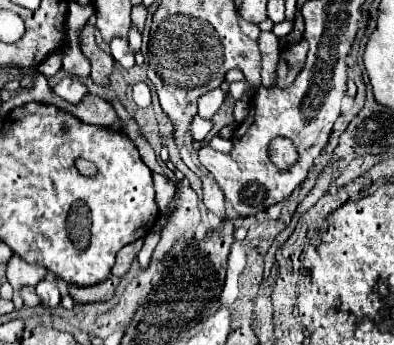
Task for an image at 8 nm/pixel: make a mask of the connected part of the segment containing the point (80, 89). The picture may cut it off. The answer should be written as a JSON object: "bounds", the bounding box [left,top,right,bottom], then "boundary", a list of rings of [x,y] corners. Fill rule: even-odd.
{"bounds":[51,78,89,104],"boundary":[[[63,78],[59,84],[55,84],[53,88],[51,88],[59,98],[63,98],[65,102],[69,102],[69,104],[77,104],[77,102],[81,102],[81,98],[85,96],[85,94],[89,94],[89,90],[87,90],[87,86],[83,84],[83,82],[79,82],[77,78]]]}

